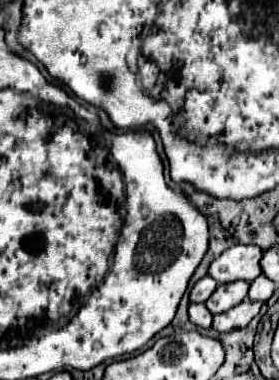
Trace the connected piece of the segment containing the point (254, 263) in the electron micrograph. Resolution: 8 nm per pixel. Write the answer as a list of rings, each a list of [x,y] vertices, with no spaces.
[[[233,245],[233,249],[227,249],[225,253],[221,253],[221,257],[217,257],[211,267],[209,267],[209,275],[217,281],[217,283],[231,283],[231,281],[253,281],[255,277],[261,275],[261,257],[263,257],[263,249],[257,249],[257,245]]]

